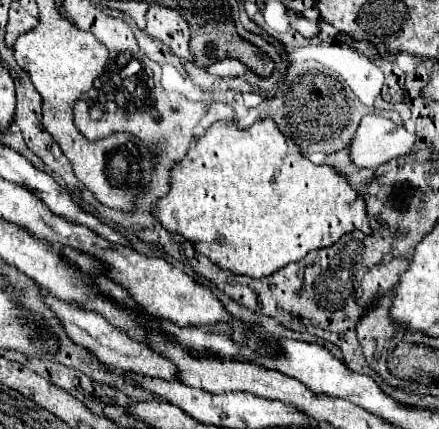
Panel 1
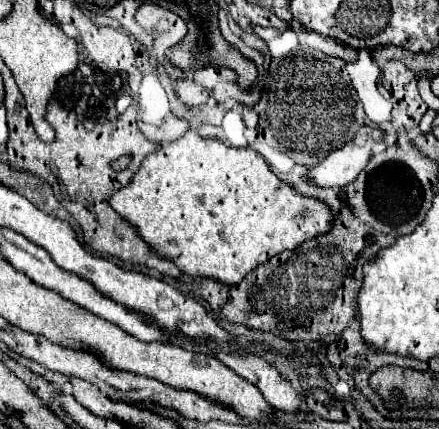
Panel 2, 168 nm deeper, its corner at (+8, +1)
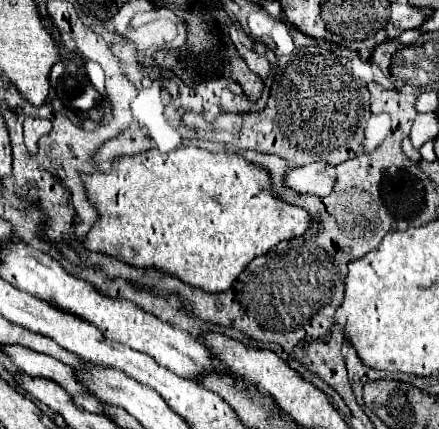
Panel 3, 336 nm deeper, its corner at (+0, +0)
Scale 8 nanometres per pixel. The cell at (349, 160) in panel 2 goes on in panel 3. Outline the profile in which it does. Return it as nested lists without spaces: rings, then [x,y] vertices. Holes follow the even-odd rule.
[[[314,162],[302,168],[288,170],[286,184],[302,194],[328,196],[334,190],[336,178],[334,172],[330,172],[330,166],[326,162]]]

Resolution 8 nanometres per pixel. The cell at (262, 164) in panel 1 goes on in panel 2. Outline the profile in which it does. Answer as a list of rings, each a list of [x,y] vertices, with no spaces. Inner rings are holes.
[[[194,131],[150,153],[130,183],[108,197],[108,205],[138,231],[158,257],[172,261],[186,275],[210,277],[224,285],[240,283],[246,273],[268,261],[268,257],[296,249],[306,239],[328,233],[332,223],[332,213],[324,203],[302,197],[290,185],[282,183],[252,147],[226,147],[222,141],[202,139]]]

